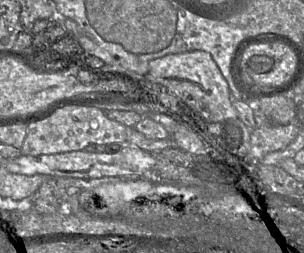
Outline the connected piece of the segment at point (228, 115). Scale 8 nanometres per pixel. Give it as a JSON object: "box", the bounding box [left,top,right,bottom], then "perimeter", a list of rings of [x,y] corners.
{"box":[145,50,237,123],"perimeter":[[[203,50],[172,53],[150,61],[145,78],[159,83],[207,123],[237,118],[229,85],[210,53]]]}

